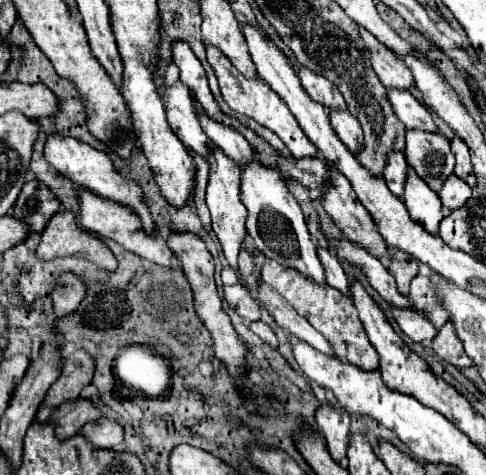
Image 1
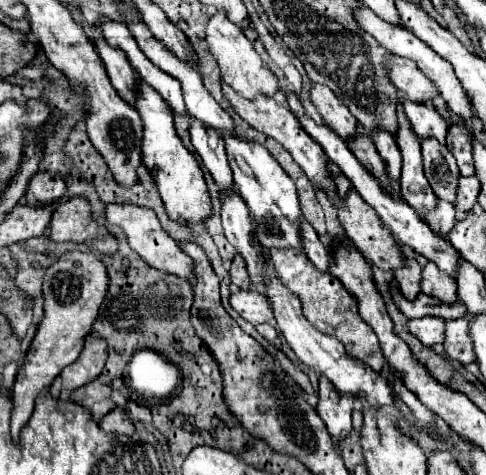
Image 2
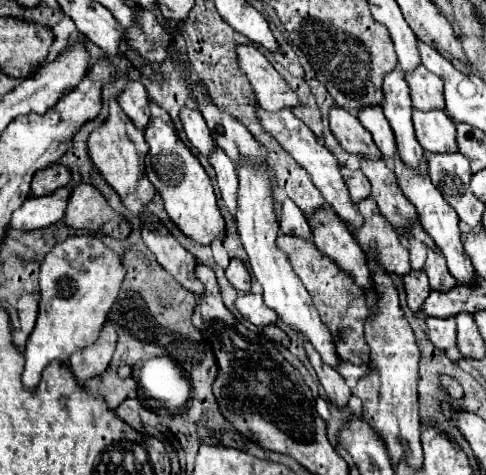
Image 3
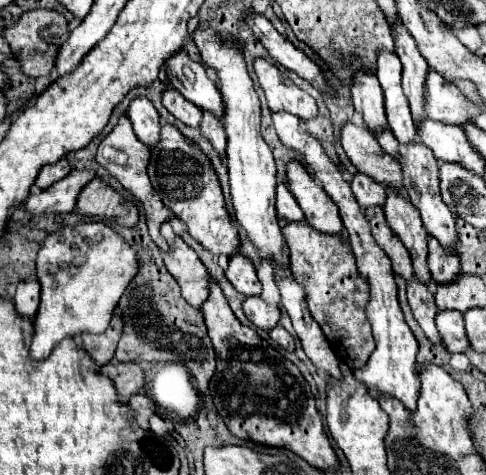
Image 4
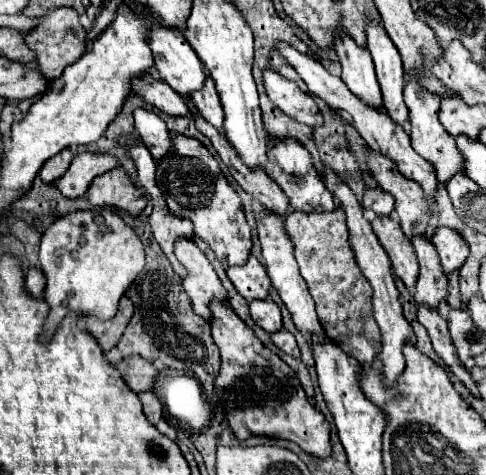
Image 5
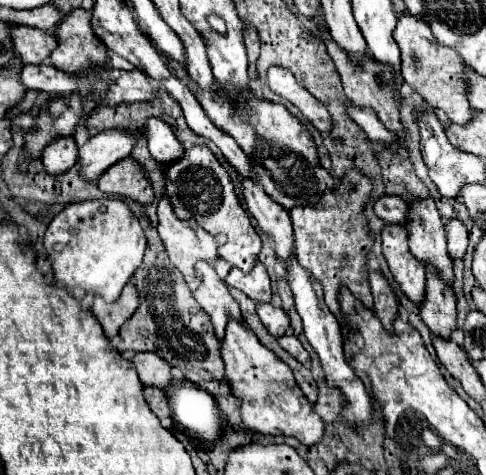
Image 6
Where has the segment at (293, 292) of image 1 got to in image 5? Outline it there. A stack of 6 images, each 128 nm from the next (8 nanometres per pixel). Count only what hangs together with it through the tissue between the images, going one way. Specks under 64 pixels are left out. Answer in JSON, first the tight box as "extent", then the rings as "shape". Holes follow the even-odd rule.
{"extent":[286,206,380,364],"shape":[[[342,206],[332,212],[292,212],[286,216],[286,230],[294,242],[294,256],[300,274],[314,298],[318,320],[326,334],[340,344],[340,348],[356,358],[360,364],[372,362],[380,352],[380,330],[372,316],[372,288],[362,276],[352,246],[348,242],[348,228]]]}

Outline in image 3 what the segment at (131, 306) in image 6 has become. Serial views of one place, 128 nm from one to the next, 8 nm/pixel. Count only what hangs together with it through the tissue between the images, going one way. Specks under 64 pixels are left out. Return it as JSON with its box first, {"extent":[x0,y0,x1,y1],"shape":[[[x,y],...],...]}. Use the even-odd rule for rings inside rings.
{"extent":[70,322,116,382],"shape":[[[108,322],[104,328],[102,328],[102,334],[100,338],[90,344],[88,348],[82,348],[80,352],[74,352],[70,356],[70,366],[76,374],[76,378],[80,382],[86,382],[98,374],[102,374],[108,364],[110,364],[110,358],[114,354],[114,348],[116,348],[116,328]]]}

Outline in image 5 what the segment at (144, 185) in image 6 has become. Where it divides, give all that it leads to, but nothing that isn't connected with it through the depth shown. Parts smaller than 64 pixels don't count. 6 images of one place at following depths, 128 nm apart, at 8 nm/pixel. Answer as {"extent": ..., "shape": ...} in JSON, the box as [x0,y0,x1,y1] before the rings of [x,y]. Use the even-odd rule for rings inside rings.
{"extent":[86,168,148,216],"shape":[[[122,168],[96,176],[86,198],[92,202],[92,206],[116,206],[132,216],[138,216],[148,202],[142,190],[132,184],[130,176]]]}

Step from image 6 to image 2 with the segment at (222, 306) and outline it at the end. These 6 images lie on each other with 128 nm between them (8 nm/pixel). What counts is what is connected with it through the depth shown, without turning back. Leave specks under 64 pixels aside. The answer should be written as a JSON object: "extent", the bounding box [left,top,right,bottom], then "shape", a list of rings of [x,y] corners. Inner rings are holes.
{"extent":[106,204,192,280],"shape":[[[108,204],[106,206],[106,220],[110,224],[118,224],[126,236],[130,246],[156,270],[168,272],[168,274],[176,274],[182,280],[192,280],[192,260],[182,252],[180,244],[176,240],[172,240],[160,226],[156,214],[148,208],[140,208],[140,206],[132,206],[132,204]]]}

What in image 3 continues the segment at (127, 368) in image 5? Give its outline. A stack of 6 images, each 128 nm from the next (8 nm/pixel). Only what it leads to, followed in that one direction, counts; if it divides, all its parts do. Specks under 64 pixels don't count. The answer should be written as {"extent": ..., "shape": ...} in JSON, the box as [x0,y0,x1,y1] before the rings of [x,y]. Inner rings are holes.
{"extent":[86,368,138,410],"shape":[[[108,368],[108,370],[104,370],[102,374],[90,378],[90,380],[86,382],[86,388],[88,388],[88,392],[92,392],[92,394],[104,396],[106,402],[108,402],[108,408],[116,410],[116,408],[120,406],[120,402],[126,400],[126,398],[138,388],[138,384],[136,384],[136,380],[134,380],[132,376],[120,378],[120,376],[116,374],[116,370]]]}

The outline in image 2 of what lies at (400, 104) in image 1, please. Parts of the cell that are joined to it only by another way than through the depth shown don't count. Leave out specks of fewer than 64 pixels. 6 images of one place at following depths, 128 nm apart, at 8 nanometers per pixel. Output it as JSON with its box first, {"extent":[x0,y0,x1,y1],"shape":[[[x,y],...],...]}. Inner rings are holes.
{"extent":[404,100,448,144],"shape":[[[404,100],[404,110],[406,110],[406,116],[412,122],[412,130],[418,134],[418,138],[434,136],[436,140],[440,140],[440,144],[446,144],[448,120],[442,114],[438,114],[432,106],[416,104],[410,100]]]}

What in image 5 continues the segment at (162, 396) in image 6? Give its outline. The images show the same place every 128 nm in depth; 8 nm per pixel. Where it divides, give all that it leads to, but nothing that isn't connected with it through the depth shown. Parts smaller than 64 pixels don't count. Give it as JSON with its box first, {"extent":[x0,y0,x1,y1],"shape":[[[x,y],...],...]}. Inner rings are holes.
{"extent":[140,392,162,424],"shape":[[[142,392],[140,394],[142,406],[144,406],[144,414],[152,424],[158,424],[158,420],[162,418],[162,402],[156,398],[154,392]]]}

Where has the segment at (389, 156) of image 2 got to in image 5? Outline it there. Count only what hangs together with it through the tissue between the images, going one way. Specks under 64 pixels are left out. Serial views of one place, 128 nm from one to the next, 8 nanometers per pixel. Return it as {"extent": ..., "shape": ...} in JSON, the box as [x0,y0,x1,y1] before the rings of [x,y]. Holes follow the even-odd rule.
{"extent":[334,36,382,108],"shape":[[[336,36],[334,50],[338,54],[338,60],[342,64],[342,82],[366,104],[380,108],[382,106],[382,92],[372,68],[372,58],[370,52],[356,44],[352,36]]]}

